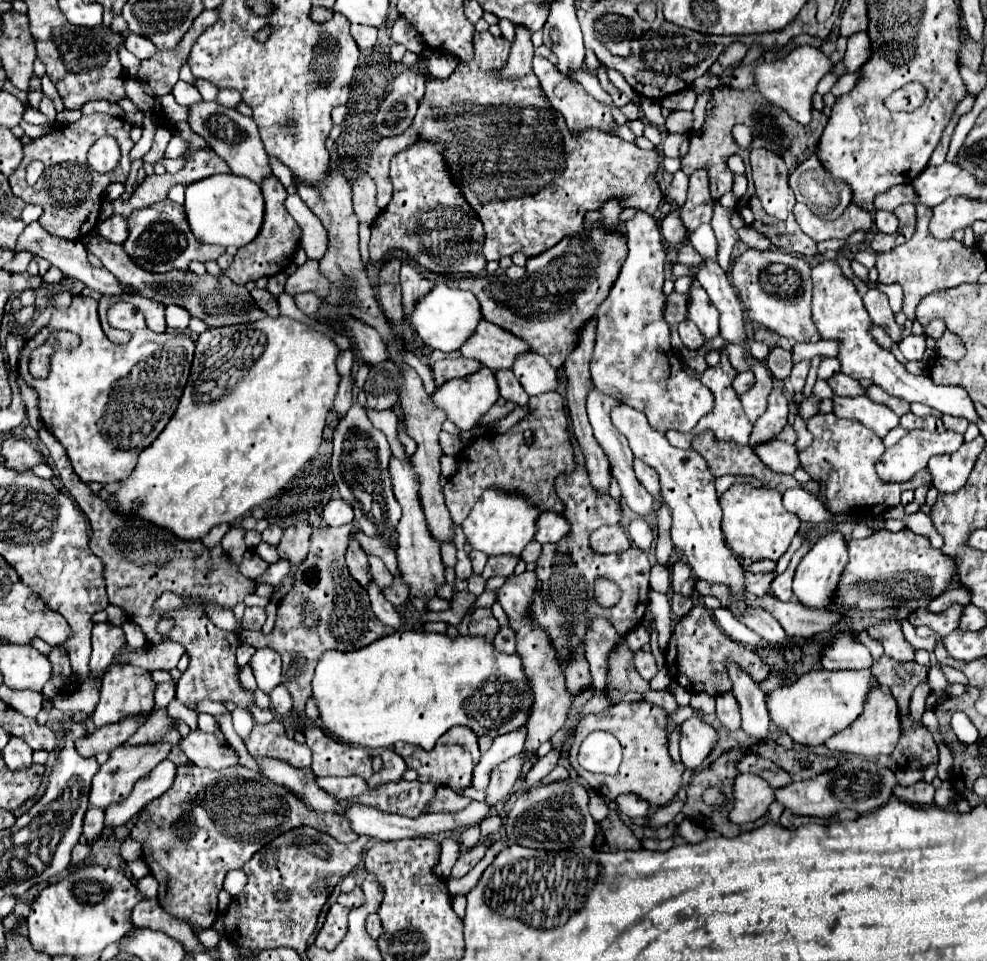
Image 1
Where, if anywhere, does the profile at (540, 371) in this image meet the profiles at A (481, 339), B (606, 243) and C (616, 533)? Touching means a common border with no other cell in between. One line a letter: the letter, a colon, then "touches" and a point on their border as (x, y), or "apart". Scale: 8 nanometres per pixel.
A: touches (518, 357)
B: touches (545, 358)
C: apart

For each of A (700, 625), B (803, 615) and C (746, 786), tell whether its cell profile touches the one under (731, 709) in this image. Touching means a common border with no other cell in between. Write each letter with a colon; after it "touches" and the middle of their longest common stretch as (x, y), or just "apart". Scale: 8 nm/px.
A: touches (722, 693)
B: apart
C: apart

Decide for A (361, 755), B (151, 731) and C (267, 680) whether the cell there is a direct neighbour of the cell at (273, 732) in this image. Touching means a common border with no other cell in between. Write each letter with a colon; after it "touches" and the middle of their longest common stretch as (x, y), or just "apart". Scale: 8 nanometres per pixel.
A: touches (310, 752)
B: apart
C: apart

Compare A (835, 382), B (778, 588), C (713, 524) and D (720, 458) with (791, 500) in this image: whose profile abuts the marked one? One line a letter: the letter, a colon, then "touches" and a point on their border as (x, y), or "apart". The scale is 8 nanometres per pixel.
A: apart
B: apart
C: apart
D: touches (791, 487)

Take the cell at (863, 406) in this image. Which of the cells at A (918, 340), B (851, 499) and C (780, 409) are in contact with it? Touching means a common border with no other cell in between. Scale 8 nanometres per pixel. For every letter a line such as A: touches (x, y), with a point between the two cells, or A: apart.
A: apart
B: touches (860, 422)
C: apart

